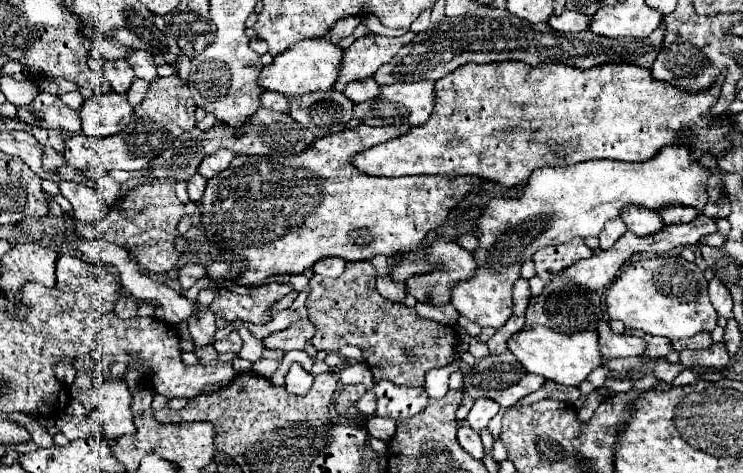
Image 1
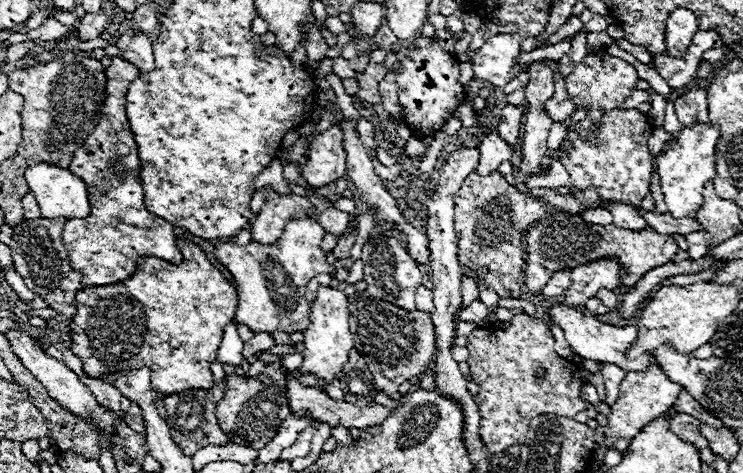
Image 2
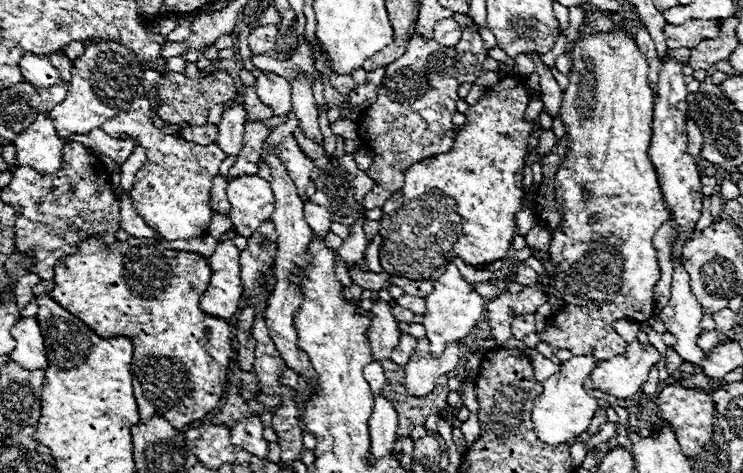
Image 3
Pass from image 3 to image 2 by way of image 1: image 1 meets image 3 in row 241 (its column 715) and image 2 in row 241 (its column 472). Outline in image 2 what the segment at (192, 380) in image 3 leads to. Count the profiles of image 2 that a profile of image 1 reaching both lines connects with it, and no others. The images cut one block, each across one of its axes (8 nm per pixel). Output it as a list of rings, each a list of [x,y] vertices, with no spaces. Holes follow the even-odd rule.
[[[112,58],[112,64],[106,68],[106,92],[104,92],[104,106],[102,116],[92,130],[92,134],[80,144],[80,148],[74,152],[70,172],[76,174],[86,182],[88,196],[90,196],[90,216],[88,218],[72,218],[64,224],[64,246],[68,252],[68,260],[72,264],[72,270],[80,272],[84,276],[82,286],[106,286],[114,282],[122,282],[136,270],[136,260],[144,256],[156,256],[160,260],[166,260],[170,264],[182,264],[182,254],[176,246],[174,226],[166,220],[162,220],[156,214],[150,214],[144,206],[144,190],[140,184],[140,156],[138,146],[134,140],[134,134],[130,130],[128,118],[126,118],[126,90],[128,84],[140,74],[140,70],[122,60]]]

